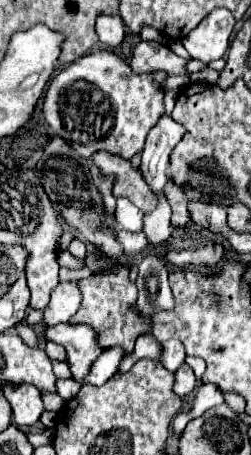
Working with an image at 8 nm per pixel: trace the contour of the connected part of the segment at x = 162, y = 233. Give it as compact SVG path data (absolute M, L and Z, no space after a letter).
M160 196L160 204L156 208L156 212L150 212L144 216L144 234L150 240L150 246L160 246L170 234L172 234L172 226L170 226L170 208L168 202L164 200L164 196Z

